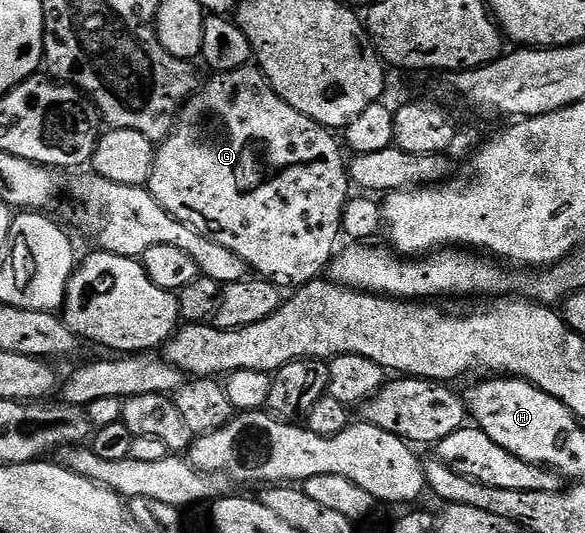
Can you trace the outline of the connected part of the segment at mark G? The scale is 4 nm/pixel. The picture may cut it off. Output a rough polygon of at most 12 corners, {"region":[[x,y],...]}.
{"region":[[262,70],[158,143],[165,212],[280,288],[316,281],[353,183]]}

